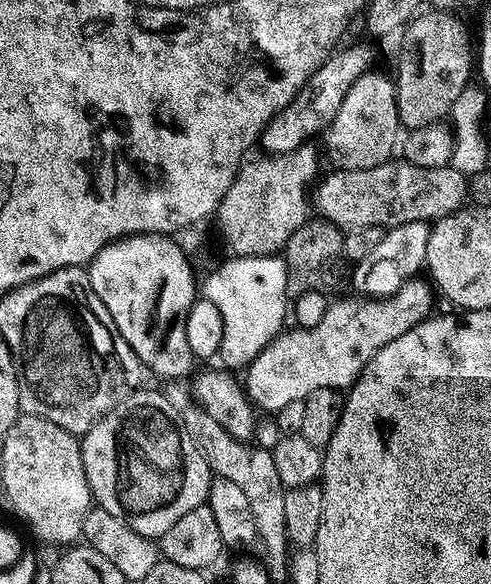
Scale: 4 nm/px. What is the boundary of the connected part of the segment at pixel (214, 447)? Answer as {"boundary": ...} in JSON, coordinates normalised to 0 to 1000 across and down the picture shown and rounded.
{"boundary":[[[352,652],[342,658],[344,664],[334,664],[334,676],[344,682],[348,693],[360,702],[360,711],[373,721],[381,741],[401,759],[401,765],[418,777],[418,786],[426,791],[428,808],[436,815],[479,824],[487,837],[495,837],[495,846],[503,849],[503,858],[511,858],[515,884],[523,892],[525,918],[556,943],[572,943],[585,937],[585,921],[578,896],[578,848],[582,836],[574,834],[568,824],[568,810],[560,810],[560,789],[554,771],[527,765],[515,769],[501,757],[470,748],[430,707],[422,707],[409,692],[401,688],[395,671],[385,670],[367,654]]]}

